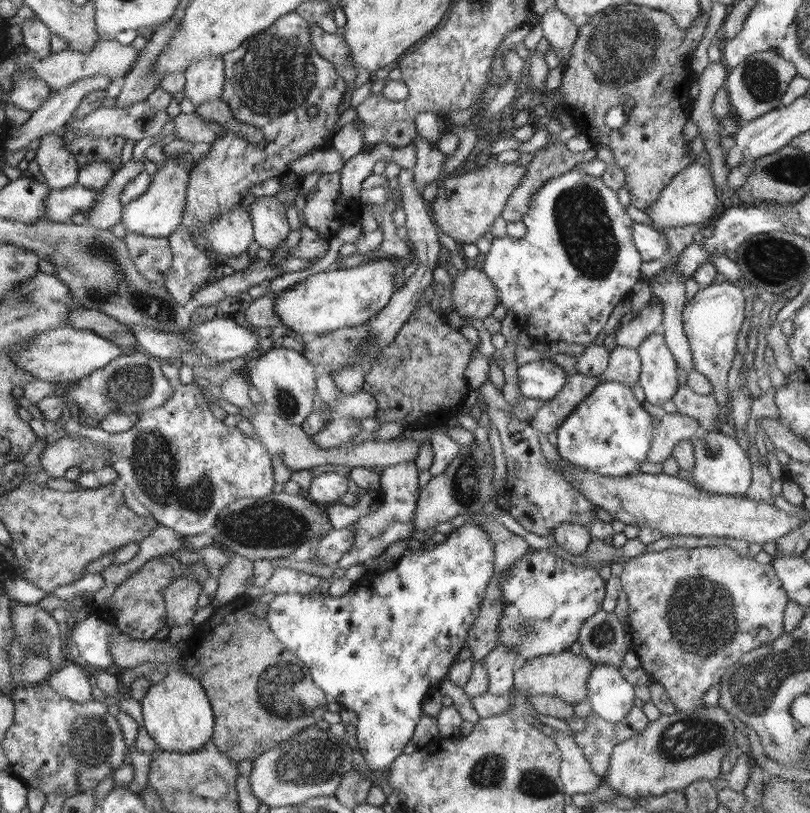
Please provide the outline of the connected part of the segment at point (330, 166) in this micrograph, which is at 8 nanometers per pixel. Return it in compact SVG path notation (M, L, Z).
M331 146L326 149L316 149L289 164L289 172L294 173L299 179L314 172L339 173L345 166L344 157Z

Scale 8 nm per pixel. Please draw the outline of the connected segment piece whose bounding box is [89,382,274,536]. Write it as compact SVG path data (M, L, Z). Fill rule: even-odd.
M192 382L191 384L177 383L175 384L174 390L174 395L166 404L159 408L147 410L142 412L142 414L138 414L134 419L135 426L131 430L122 433L108 433L98 428L97 430L91 431L89 434L95 438L95 441L102 443L103 446L107 446L107 448L111 450L110 464L118 471L118 478L126 481L126 484L132 489L133 496L150 511L152 517L156 519L158 524L172 528L172 530L179 532L182 536L198 536L198 534L211 532L219 518L219 513L224 508L232 505L236 500L244 497L260 499L269 496L272 492L272 486L274 486L272 460L266 448L264 448L255 437L249 438L242 434L237 427L228 427L213 416L213 413L209 410L209 405L203 398L203 392L197 386L196 382Z

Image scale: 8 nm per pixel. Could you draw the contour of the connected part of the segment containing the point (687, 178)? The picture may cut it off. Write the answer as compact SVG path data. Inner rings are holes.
M695 158L693 161L693 164L684 168L684 171L676 174L670 181L670 184L660 191L660 195L656 197L656 200L648 205L646 214L648 214L648 218L650 218L650 222L652 222L654 226L662 226L662 228L678 228L678 226L685 227L690 224L703 225L707 222L708 218L714 216L714 210L716 209L718 199L716 198L716 194L714 194L715 187L712 182L711 173L701 164L699 158Z

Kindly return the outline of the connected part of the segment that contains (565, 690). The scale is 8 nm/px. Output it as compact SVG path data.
M562 652L530 658L523 664L517 665L514 670L514 684L512 688L532 694L532 696L553 696L564 700L574 707L588 698L586 682L594 670L595 664L584 653L574 654Z

